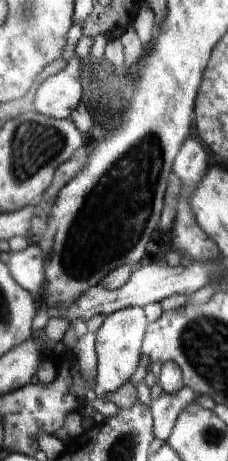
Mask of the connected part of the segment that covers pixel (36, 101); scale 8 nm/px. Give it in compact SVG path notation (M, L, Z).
M75 55L67 67L57 73L55 77L45 79L37 89L33 97L33 109L37 113L57 117L57 119L71 119L73 111L79 109L83 101L83 81L81 81L81 69L83 61L79 55Z

